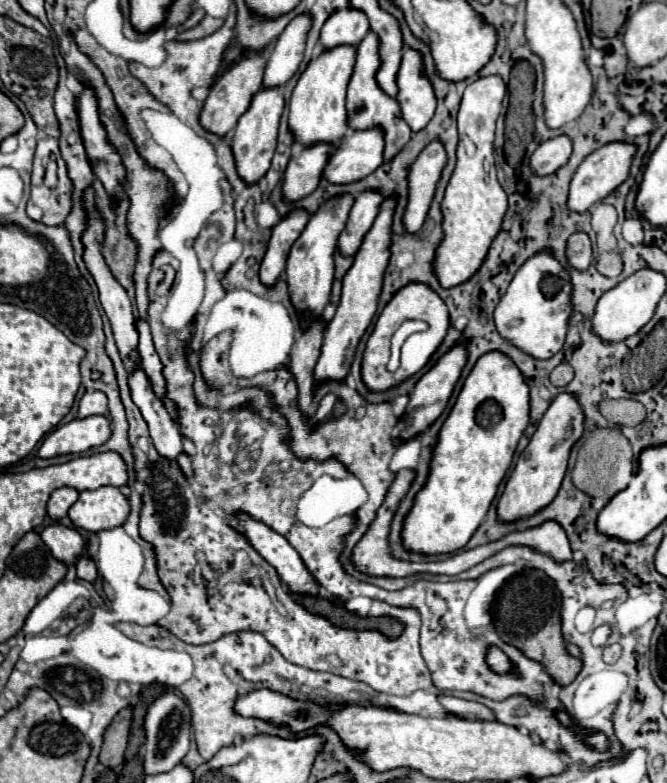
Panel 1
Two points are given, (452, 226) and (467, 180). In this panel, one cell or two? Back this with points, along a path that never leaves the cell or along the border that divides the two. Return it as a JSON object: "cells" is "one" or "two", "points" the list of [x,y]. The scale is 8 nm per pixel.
{"cells":"one","points":[[475,198]]}

